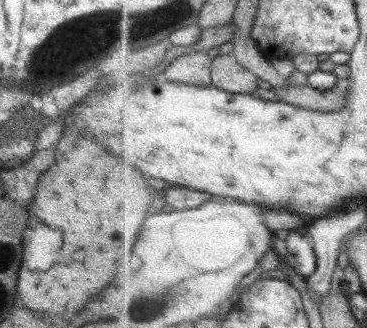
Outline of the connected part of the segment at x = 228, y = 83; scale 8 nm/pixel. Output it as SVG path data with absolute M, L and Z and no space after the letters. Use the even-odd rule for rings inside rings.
M234 53L218 55L214 60L214 84L236 93L256 94L259 90L257 73L250 72Z

